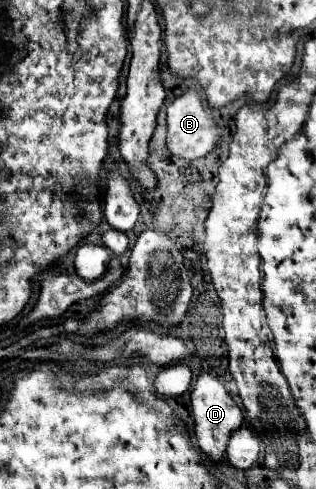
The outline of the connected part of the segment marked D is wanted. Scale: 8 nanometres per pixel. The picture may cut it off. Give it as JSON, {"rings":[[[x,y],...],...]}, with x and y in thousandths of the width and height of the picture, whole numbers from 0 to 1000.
{"rings":[[[636,763],[604,800],[604,832],[611,832],[611,857],[617,857],[617,890],[623,890],[636,922],[668,943],[699,947],[712,939],[712,922],[718,922],[731,885],[769,869],[769,845],[756,828],[731,816],[718,796],[674,767]]]}

